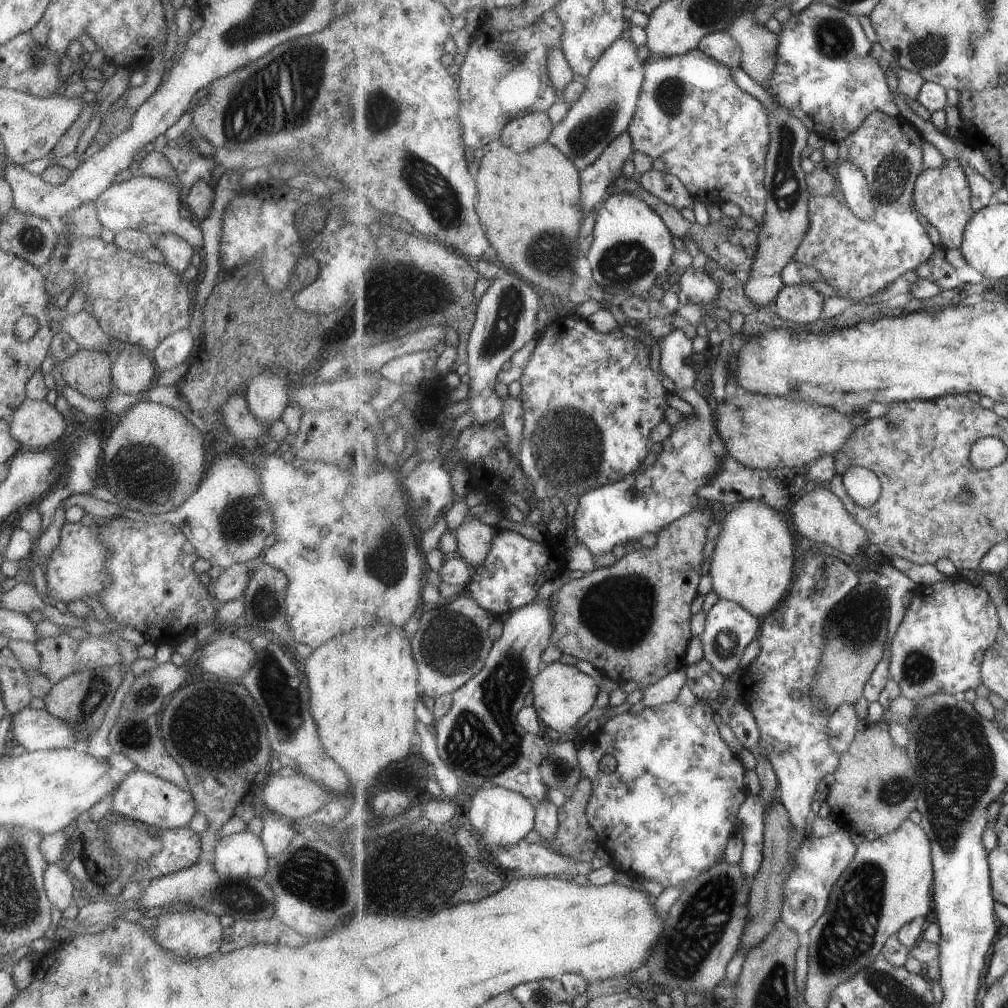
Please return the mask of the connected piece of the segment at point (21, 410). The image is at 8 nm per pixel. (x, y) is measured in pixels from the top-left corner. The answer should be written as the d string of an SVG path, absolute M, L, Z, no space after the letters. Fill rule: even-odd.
M24 399L10 422L12 438L21 444L22 450L28 451L59 444L68 428L62 413L46 399Z

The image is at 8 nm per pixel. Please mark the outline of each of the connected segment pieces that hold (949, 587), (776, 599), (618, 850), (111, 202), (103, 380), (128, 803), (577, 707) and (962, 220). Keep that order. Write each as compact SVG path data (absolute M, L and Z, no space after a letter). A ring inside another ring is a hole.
M966 579L943 580L934 586L917 587L910 595L908 610L892 642L891 677L902 687L909 699L924 700L934 694L958 694L984 683L984 656L996 644L1002 630L999 608L991 593L980 585L974 586Z
M744 500L738 507L732 508L723 518L718 543L712 556L710 575L713 590L722 599L730 599L742 604L761 618L772 614L791 592L794 585L796 569L797 539L792 532L796 531L790 511L774 508L762 500Z
M678 700L645 708L640 714L628 712L610 718L579 747L582 778L590 778L596 784L588 806L590 824L600 832L600 840L634 881L654 880L664 888L693 882L726 856L732 836L742 831L739 814L750 795L746 784L748 770L740 754L722 736L716 713L704 700L696 706L684 706ZM608 754L619 760L614 774L604 772L600 764Z
M139 174L128 181L112 183L96 199L97 216L100 223L113 233L122 230L138 230L151 237L158 237L160 234L176 234L184 238L190 246L200 248L202 246L202 230L198 228L198 221L188 221L180 216L180 195L179 190L166 182L152 176Z
M80 349L61 361L60 372L69 387L92 400L104 400L112 392L113 361L109 354Z
M142 769L127 774L111 796L114 798L110 807L112 812L158 828L186 828L197 813L194 797L189 790L182 790L176 784Z
M560 661L548 664L536 676L533 688L534 704L540 712L544 725L562 734L572 735L573 738L579 735L574 732L575 727L596 706L600 692L600 684L594 676L585 674L576 665L563 664Z
M949 162L945 166L926 169L920 175L916 186L916 206L918 206L921 214L926 216L932 225L937 227L942 236L942 242L945 243L948 250L963 248L964 240L966 240L964 238L966 228L968 228L970 220L974 218L973 190L968 178L970 173L969 170L959 164Z

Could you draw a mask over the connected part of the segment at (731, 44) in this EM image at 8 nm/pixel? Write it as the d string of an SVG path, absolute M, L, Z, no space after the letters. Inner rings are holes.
M728 31L709 34L702 40L699 48L716 58L716 60L727 64L730 68L742 68L744 48Z

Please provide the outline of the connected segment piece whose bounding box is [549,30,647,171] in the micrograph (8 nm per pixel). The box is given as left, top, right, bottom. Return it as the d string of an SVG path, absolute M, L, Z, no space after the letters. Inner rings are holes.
M625 31L592 70L582 98L573 104L567 117L555 125L549 141L571 156L581 171L595 163L634 122L647 75L647 60L638 55L640 47L629 31Z

